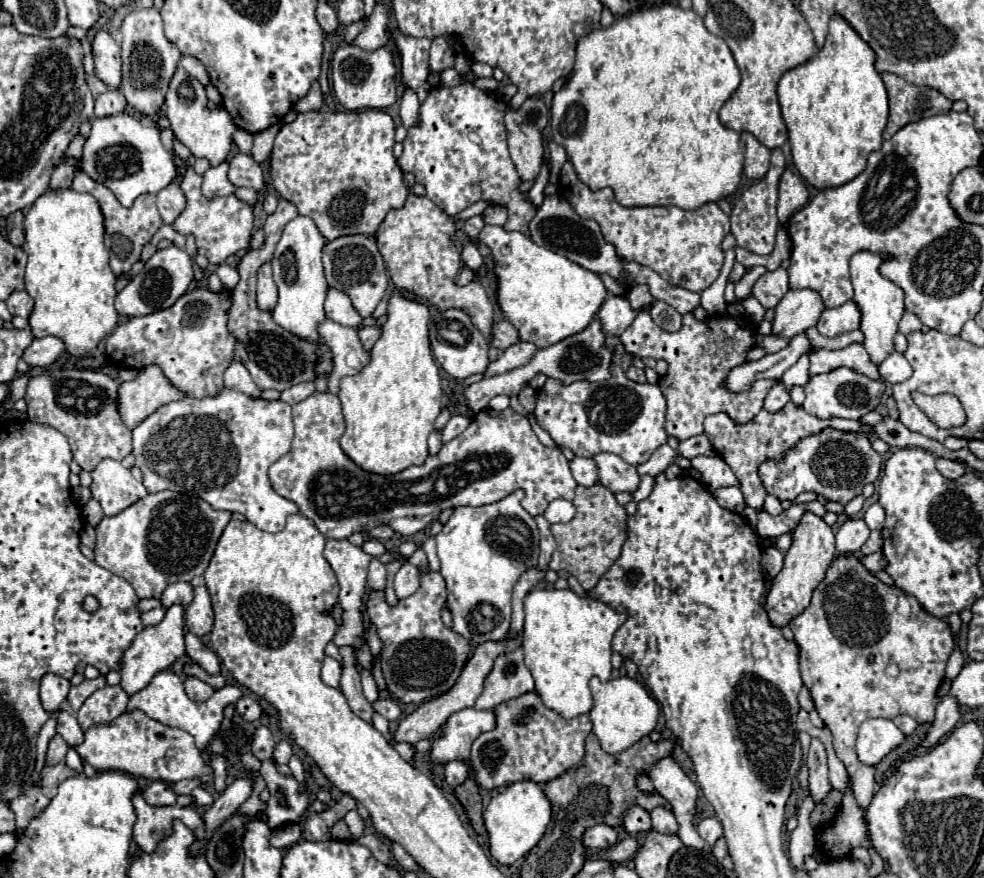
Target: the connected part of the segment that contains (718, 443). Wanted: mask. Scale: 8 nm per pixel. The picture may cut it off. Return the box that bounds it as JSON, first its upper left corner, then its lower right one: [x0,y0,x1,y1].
[704,403,870,511]

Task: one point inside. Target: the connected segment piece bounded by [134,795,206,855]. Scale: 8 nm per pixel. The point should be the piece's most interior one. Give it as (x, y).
(154, 823)

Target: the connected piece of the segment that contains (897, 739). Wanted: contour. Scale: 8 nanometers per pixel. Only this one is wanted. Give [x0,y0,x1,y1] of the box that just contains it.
[858,719,906,765]

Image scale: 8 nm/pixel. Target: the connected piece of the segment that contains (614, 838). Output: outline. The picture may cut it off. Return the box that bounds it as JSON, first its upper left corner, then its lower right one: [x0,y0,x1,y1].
[582,825,618,849]

